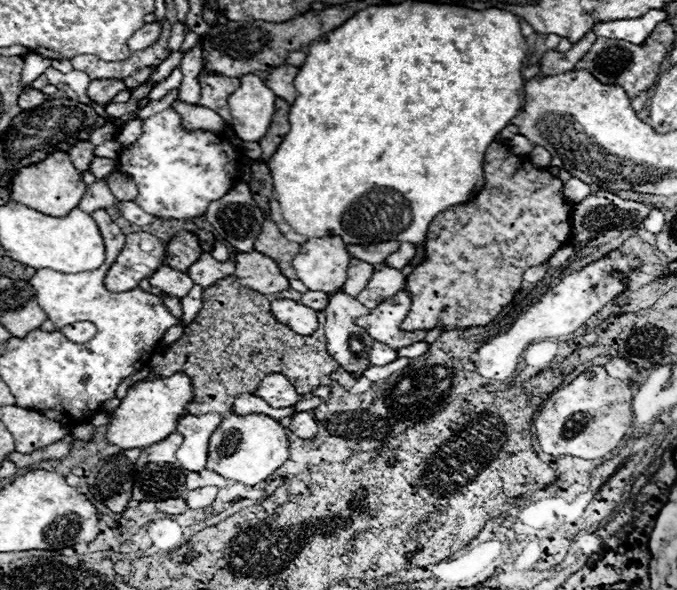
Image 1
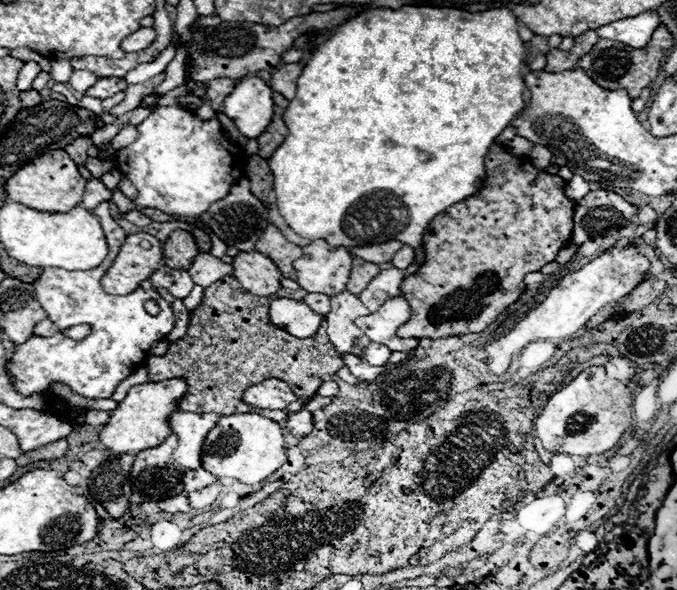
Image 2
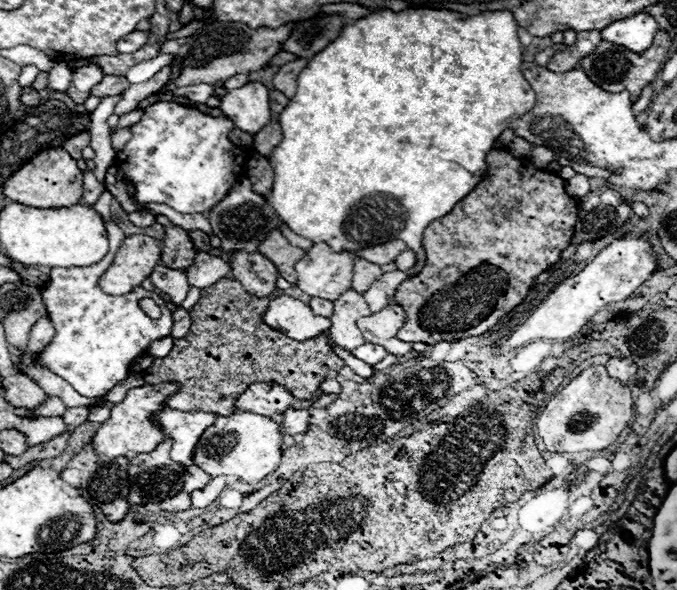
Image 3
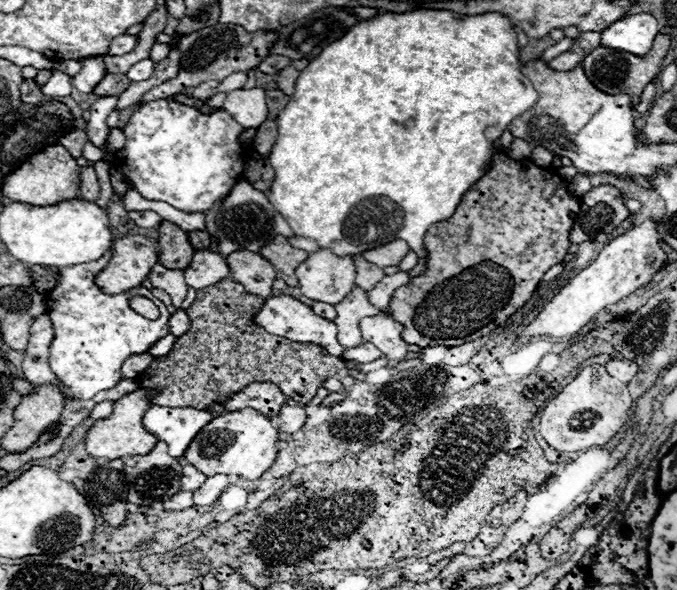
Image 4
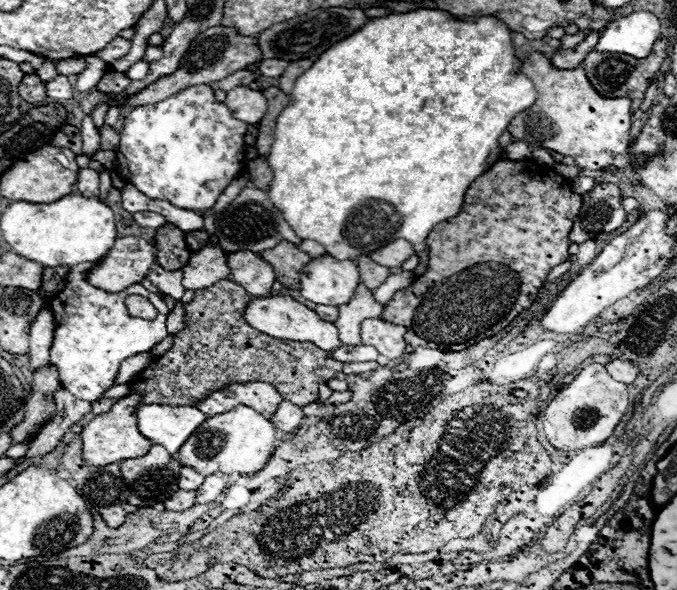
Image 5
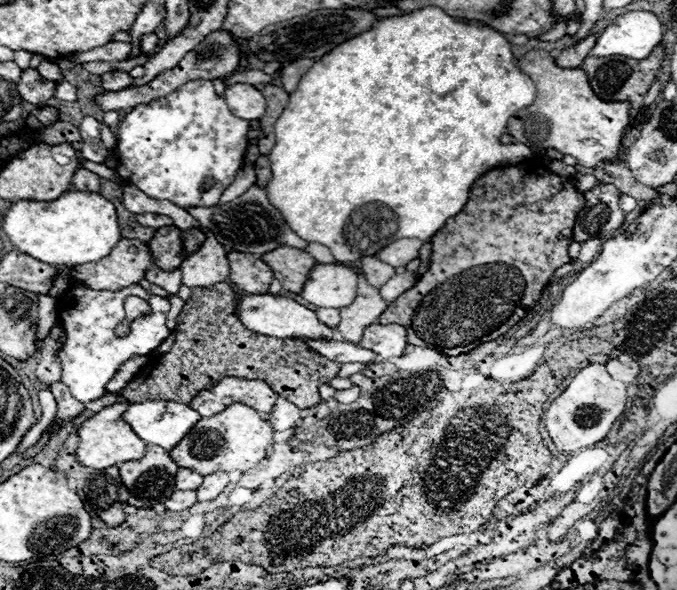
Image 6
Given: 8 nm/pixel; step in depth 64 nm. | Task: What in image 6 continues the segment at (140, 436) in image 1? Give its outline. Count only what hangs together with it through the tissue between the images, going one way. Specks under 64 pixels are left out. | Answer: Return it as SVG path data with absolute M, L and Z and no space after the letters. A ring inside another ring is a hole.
M116 402L112 406L102 408L98 414L94 414L90 420L78 426L78 448L76 448L76 460L92 470L104 470L118 462L128 460L140 460L144 456L146 444L132 432L132 428L122 422L120 414L126 410L128 402Z

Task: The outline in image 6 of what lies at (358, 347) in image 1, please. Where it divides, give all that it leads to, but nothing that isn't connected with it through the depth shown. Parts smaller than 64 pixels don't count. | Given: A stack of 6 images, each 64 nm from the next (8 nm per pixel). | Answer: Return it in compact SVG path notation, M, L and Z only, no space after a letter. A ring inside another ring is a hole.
M354 266L358 274L358 286L356 300L348 308L340 308L340 324L338 332L344 340L358 344L362 338L362 332L368 324L376 322L376 318L386 310L386 302L380 296L380 290L370 286L366 276L362 274L360 266Z

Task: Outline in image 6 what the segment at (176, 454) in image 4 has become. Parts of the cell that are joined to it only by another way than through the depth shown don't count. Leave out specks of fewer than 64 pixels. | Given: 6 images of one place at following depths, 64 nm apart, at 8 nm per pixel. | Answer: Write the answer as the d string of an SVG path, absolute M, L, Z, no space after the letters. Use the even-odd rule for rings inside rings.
M146 400L128 404L122 420L128 422L136 436L140 436L148 446L156 444L170 452L200 420L200 414L180 402Z

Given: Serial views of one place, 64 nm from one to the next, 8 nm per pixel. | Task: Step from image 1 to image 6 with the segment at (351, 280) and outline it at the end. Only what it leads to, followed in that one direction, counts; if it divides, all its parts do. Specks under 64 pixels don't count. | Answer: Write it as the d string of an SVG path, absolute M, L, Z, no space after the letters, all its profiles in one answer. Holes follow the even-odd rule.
M366 256L360 260L360 266L364 268L364 274L368 278L368 282L376 288L380 288L382 284L386 284L394 274L396 274L396 268L384 264L382 260L376 260L376 256Z

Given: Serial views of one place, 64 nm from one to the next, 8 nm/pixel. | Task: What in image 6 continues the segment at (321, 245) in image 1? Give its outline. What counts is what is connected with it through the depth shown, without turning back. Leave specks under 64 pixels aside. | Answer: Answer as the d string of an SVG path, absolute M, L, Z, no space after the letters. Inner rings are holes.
M316 264L302 290L302 298L320 308L344 308L356 298L358 276L346 266Z

